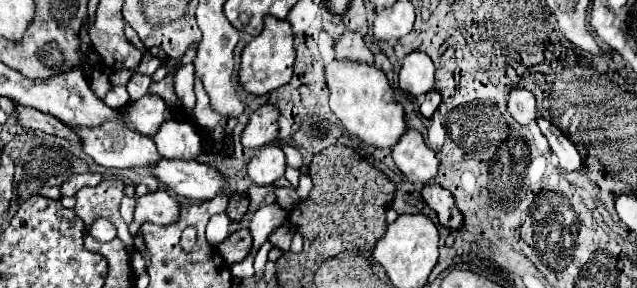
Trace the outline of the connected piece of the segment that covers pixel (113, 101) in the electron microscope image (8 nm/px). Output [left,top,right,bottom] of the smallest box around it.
[103,86,129,108]

